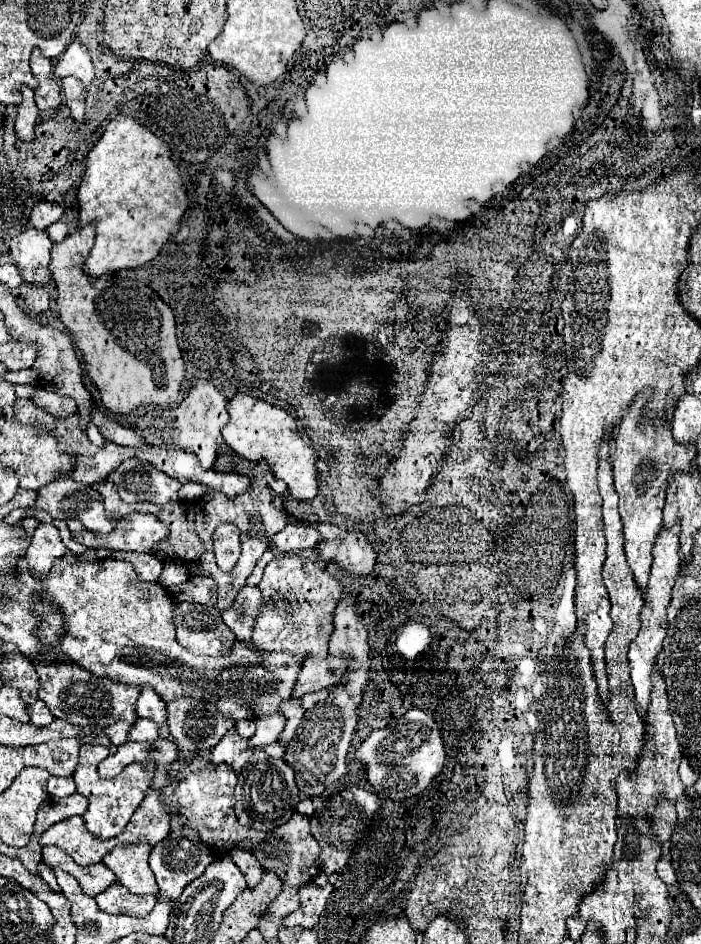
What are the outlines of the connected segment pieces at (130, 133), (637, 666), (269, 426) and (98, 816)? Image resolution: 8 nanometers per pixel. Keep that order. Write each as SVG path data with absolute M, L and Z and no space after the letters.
M116 116L104 128L102 138L88 154L86 172L78 188L80 202L80 226L94 222L96 242L86 260L86 272L90 276L102 276L124 268L138 268L158 256L162 246L180 228L180 220L188 208L188 194L176 162L172 160L170 146L164 138L150 132L144 124L130 116Z
M674 524L672 528L662 528L658 532L656 544L654 544L654 562L652 562L652 570L650 570L650 582L648 582L648 590L644 594L644 608L640 612L642 630L638 632L638 638L630 644L630 652L628 652L630 678L632 678L632 684L634 684L634 692L636 692L636 710L638 710L638 716L646 724L648 724L648 706L650 706L650 694L652 694L650 672L656 666L656 656L660 656L660 652L662 652L662 644L664 644L666 630L668 630L666 608L670 606L670 592L672 592L674 582L676 582L676 578L680 574L678 534L680 534L678 524Z
M238 392L228 404L230 422L222 428L222 438L230 450L246 460L266 460L276 478L288 484L296 500L314 500L318 484L314 484L314 448L310 448L296 428L296 420L282 408L276 408L260 398Z
M82 746L80 748L80 762L74 772L74 782L78 786L78 792L82 796L86 796L90 802L86 812L82 814L88 832L100 840L110 840L110 838L118 836L126 828L126 824L130 822L130 816L136 812L138 804L142 802L146 790L152 784L156 768L154 768L154 760L142 760L138 764L128 764L116 778L104 780L98 776L98 770L96 770L98 764L102 762L102 758L106 758L104 746Z

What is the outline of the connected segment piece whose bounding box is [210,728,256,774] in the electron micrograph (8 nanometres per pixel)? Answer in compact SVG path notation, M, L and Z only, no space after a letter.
M232 728L230 732L226 732L222 742L212 748L212 758L210 760L214 764L228 764L228 766L234 768L236 774L240 774L240 770L246 766L246 762L254 754L254 750L256 748L248 746L248 738L238 736Z

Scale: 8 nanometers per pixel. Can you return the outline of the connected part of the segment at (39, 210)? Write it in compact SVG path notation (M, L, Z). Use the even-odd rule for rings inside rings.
M40 200L32 214L30 214L30 222L34 224L34 228L38 230L46 230L50 224L54 224L56 220L60 220L60 216L64 214L64 210L56 204L56 202L48 202L48 200Z

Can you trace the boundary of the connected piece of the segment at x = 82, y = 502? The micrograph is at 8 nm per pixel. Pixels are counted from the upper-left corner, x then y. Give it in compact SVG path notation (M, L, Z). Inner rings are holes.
M60 476L56 480L52 480L50 484L46 484L46 488L40 488L38 490L38 500L34 504L34 508L38 510L46 510L50 512L54 518L60 518L60 520L70 520L70 518L76 518L80 520L88 530L94 530L94 532L110 532L116 528L116 518L110 518L106 516L106 508L102 504L102 496L88 484L80 484L76 482L74 478L70 476Z

